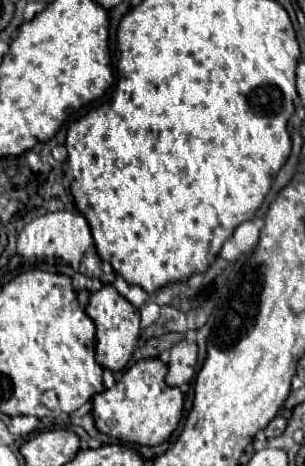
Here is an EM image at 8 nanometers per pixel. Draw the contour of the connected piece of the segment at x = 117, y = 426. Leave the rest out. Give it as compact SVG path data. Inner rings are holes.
M143 359L137 361L121 381L103 393L93 397L93 419L95 427L123 443L147 445L155 447L169 439L169 435L177 429L183 415L183 393L181 389L171 389L165 383L167 365L161 359Z

